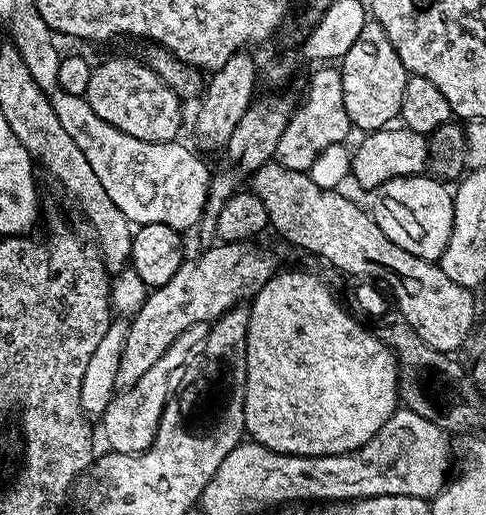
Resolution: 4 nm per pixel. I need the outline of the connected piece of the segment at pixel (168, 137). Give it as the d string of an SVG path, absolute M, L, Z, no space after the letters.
M108 58L101 66L97 65L90 76L90 84L83 97L88 99L90 108L106 120L114 128L126 132L126 136L134 136L138 140L147 142L174 142L177 141L180 130L180 99L168 85L166 85L153 70L143 61L135 62L132 58Z

